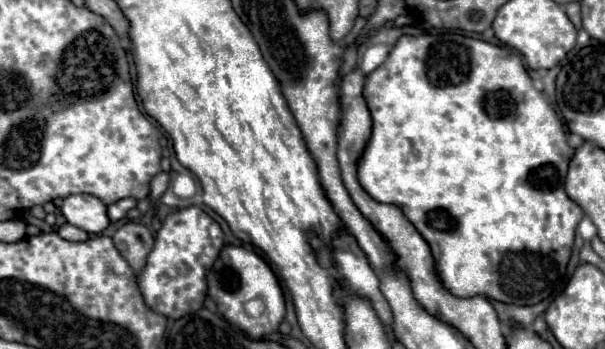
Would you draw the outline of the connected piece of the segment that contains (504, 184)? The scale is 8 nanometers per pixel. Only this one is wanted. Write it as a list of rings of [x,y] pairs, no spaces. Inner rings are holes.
[[[444,33],[444,35],[420,35],[408,37],[402,35],[392,47],[388,59],[366,77],[364,99],[372,113],[372,137],[358,161],[358,179],[360,185],[370,193],[372,199],[380,203],[398,205],[408,221],[418,229],[418,233],[428,241],[438,275],[444,287],[456,297],[474,297],[482,295],[488,299],[516,303],[516,305],[534,305],[542,299],[550,299],[558,295],[566,285],[566,265],[574,245],[574,233],[584,217],[584,211],[566,195],[564,177],[568,171],[568,161],[572,159],[574,149],[570,149],[566,141],[566,131],[550,103],[544,95],[534,89],[530,75],[522,65],[522,57],[506,47],[498,47],[480,39],[472,39],[460,33]]]

